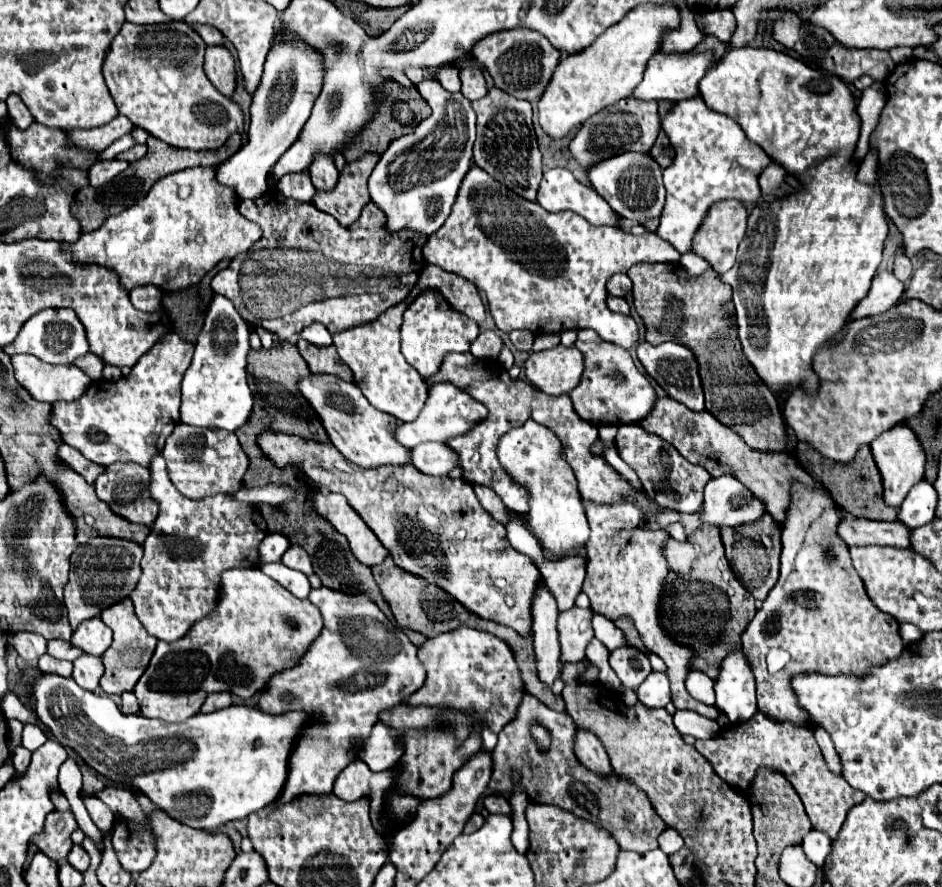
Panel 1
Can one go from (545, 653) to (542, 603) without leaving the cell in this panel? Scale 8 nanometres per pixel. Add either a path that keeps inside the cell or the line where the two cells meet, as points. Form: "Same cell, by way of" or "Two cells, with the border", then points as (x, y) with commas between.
Same cell, by way of (543, 628)

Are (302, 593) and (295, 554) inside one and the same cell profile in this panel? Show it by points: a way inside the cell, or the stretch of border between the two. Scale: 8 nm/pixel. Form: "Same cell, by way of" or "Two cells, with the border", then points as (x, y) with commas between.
Two cells, with the border (281, 562), (286, 567), (301, 571), (304, 575), (309, 576)

